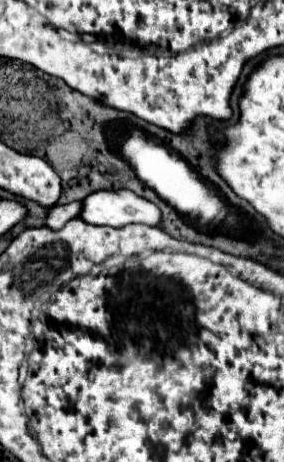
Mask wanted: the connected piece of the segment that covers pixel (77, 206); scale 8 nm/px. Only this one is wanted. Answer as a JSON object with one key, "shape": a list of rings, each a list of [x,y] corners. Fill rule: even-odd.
{"shape":[[[73,201],[73,203],[67,203],[67,205],[57,205],[55,209],[51,209],[49,219],[47,219],[45,225],[51,227],[51,229],[59,229],[59,227],[63,227],[69,219],[77,217],[81,211],[83,211],[83,201]]]}

